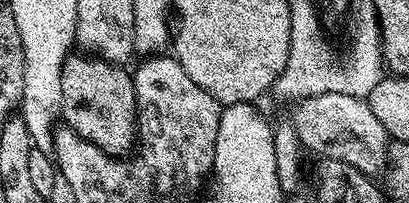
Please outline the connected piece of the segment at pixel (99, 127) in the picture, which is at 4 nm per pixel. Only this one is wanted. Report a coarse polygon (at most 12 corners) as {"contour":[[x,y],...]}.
{"contour":[[94,55],[61,67],[61,121],[111,157],[137,145],[135,78]]}

